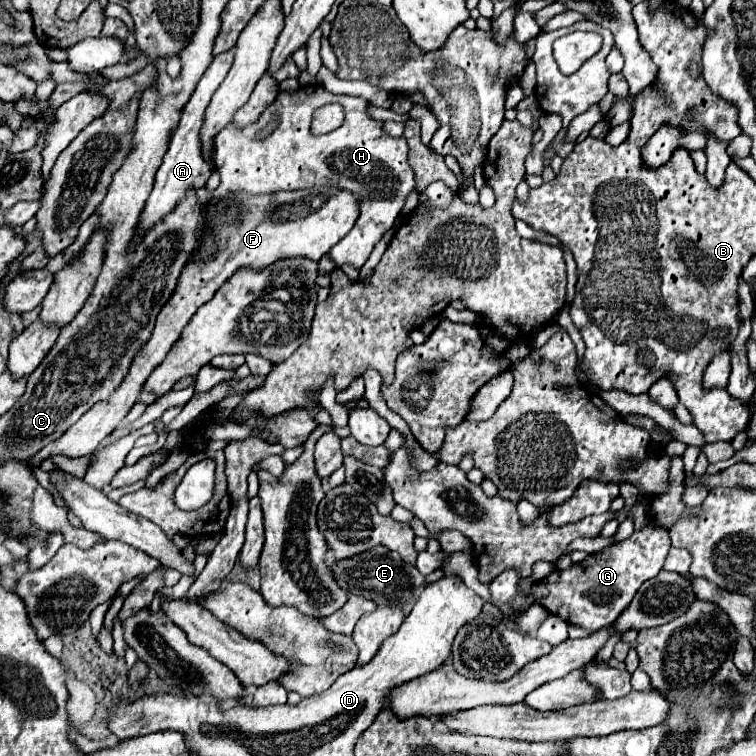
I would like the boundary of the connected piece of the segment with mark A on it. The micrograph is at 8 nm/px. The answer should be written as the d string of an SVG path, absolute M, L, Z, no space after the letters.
M234 49L226 51L226 53L220 53L214 57L212 65L208 67L208 71L204 73L204 77L198 81L190 101L184 105L182 109L182 115L180 115L180 123L170 139L170 145L168 145L168 151L166 155L162 157L162 165L160 169L156 171L156 179L154 179L154 189L144 205L144 211L140 215L140 223L136 227L136 233L130 241L132 247L140 245L142 243L142 237L144 233L148 233L158 221L162 221L168 213L174 211L174 207L178 205L178 201L182 201L182 197L186 197L186 193L196 193L200 187L204 187L204 183L208 181L210 173L212 173L212 165L206 163L200 155L200 139L198 139L198 131L200 131L200 125L202 125L202 119L204 119L204 111L206 111L206 105L210 103L214 91L220 87L220 83L224 81L226 73L230 71L230 65L234 61Z

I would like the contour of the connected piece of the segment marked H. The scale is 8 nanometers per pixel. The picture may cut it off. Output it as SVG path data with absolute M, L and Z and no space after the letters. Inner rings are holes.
M308 85L296 93L280 91L276 101L262 113L262 117L244 129L236 129L230 123L222 133L216 135L214 165L220 173L220 184L213 192L212 203L226 197L228 191L250 191L250 193L272 193L292 191L310 187L338 187L354 193L360 199L360 217L350 233L338 241L328 257L336 267L352 265L360 269L374 245L392 229L398 219L406 197L416 191L414 171L408 163L408 145L404 137L390 137L380 127L380 121L370 119L366 113L368 101L348 95L332 95L320 85ZM329 103L340 103L346 113L346 121L340 129L328 135L312 135L310 123L316 109ZM270 115L278 117L276 129L268 137L258 137L260 129L270 123Z

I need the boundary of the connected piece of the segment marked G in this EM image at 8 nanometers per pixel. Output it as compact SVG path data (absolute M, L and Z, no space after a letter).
M644 527L640 531L634 531L632 537L628 537L626 541L604 547L598 553L590 553L586 555L584 561L572 563L564 571L554 569L550 577L532 583L528 593L522 591L520 587L522 577L518 577L516 569L502 571L500 577L494 577L494 581L486 583L486 587L490 589L492 601L496 603L510 603L514 609L528 609L530 605L540 603L550 613L560 615L566 623L584 627L588 631L598 631L600 627L610 625L630 605L638 587L646 579L658 575L668 551L670 551L668 531L660 527Z

